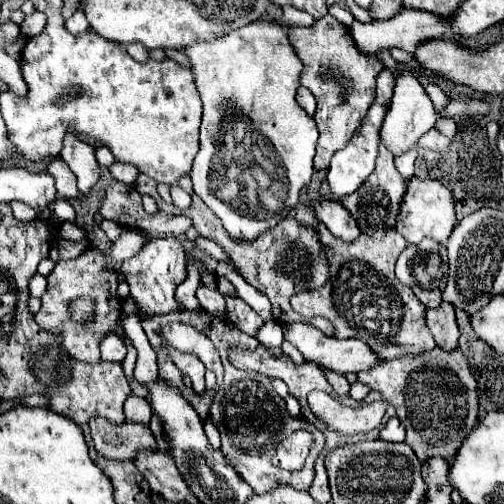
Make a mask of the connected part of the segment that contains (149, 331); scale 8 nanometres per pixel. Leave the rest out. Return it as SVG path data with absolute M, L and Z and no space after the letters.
M143 316L141 324L143 324L143 330L145 330L147 338L151 340L151 344L157 346L157 328L161 326L161 316Z

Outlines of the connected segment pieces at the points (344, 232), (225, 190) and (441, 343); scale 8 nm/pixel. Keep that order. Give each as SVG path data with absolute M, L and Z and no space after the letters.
M313 200L309 202L309 206L313 208L313 214L319 222L323 222L333 236L345 240L345 242L353 242L361 236L361 230L357 226L357 222L353 220L353 216L341 206L341 202L337 200Z
M253 22L215 42L199 40L185 48L185 54L193 62L191 72L203 100L201 150L191 168L193 190L221 218L225 230L233 238L251 242L285 220L299 204L301 188L311 182L319 134L315 120L295 100L303 64L281 26L271 22Z
M441 304L435 310L427 310L427 326L439 348L455 350L459 342L459 326L455 320L455 308L451 304Z

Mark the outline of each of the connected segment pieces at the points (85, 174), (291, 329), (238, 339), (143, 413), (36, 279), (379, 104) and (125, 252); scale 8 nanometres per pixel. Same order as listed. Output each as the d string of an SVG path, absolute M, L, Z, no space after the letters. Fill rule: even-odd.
M65 136L65 146L61 150L61 158L67 162L71 172L77 176L79 192L89 196L93 186L99 180L99 164L95 158L95 150L89 144L81 144L75 136Z
M291 324L283 328L285 340L297 346L297 350L303 354L305 362L313 362L325 370L337 372L337 374L349 374L349 372L361 372L369 370L381 360L369 350L369 346L361 340L339 340L339 338L327 338L323 332L317 332L311 324Z
M211 314L211 328L205 328L205 322L203 322L203 332L207 336L211 336L211 342L221 352L221 360L223 360L223 366L225 366L225 382L219 388L219 392L215 394L209 416L221 432L221 452L225 454L229 464L241 474L241 478L257 494L265 494L265 492L269 492L269 490L273 490L281 484L291 486L295 490L309 490L309 486L313 482L313 462L319 456L321 448L325 446L323 432L319 432L313 424L309 424L301 418L289 416L289 412L285 410L285 400L279 394L273 392L271 380L267 376L261 376L261 374L251 372L251 370L239 370L231 364L231 360L229 360L231 346L241 346L243 350L255 350L259 346L259 342L253 336L243 334L239 328L229 324L229 320L213 316L213 314ZM297 430L307 430L307 432L313 434L313 448L309 452L305 466L299 472L273 468L271 458L273 458L277 444L285 436L291 436Z
M129 396L123 404L125 410L125 420L127 422L139 422L149 426L151 420L151 406L145 398L137 398L137 396Z
M35 274L35 276L31 278L31 284L29 284L29 292L31 292L31 296L43 296L45 288L47 288L47 280L45 280L45 276Z
M379 74L377 76L377 98L371 104L363 124L355 132L353 140L343 150L335 152L335 156L331 158L331 166L327 170L327 180L329 180L331 192L337 198L343 198L343 196L355 192L363 184L363 180L375 170L375 158L379 154L379 130L381 130L385 112L389 110L389 100L393 96L393 88L395 88L395 74Z
M123 230L121 236L111 244L111 250L109 250L109 256L117 262L121 260L127 260L129 256L135 256L141 246L145 244L145 240L149 240L145 236L145 232L133 232L133 230Z

